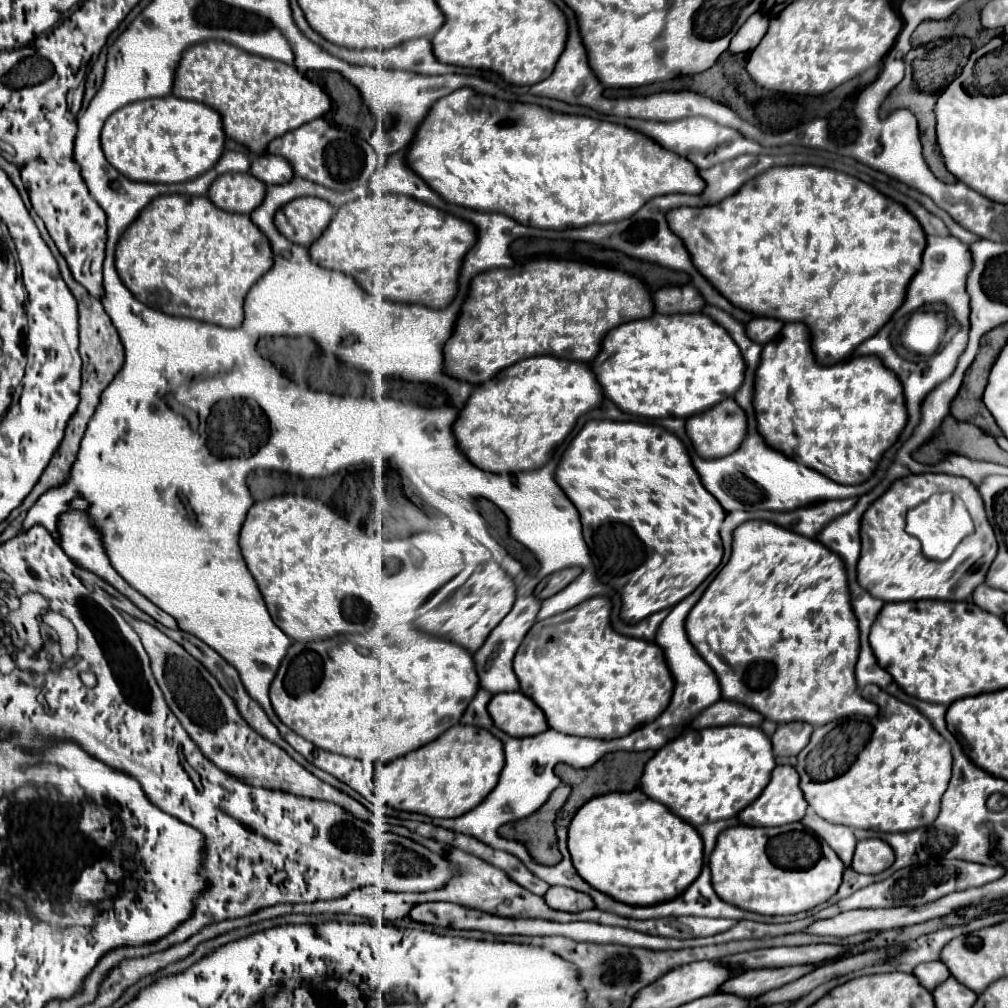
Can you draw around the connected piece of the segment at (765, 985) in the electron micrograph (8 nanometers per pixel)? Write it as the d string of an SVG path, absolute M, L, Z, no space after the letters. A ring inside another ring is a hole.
M789 966L789 968L761 968L761 970L747 970L737 976L731 976L719 992L723 994L733 994L739 998L755 998L761 996L773 988L785 986L805 974L815 970L815 966Z

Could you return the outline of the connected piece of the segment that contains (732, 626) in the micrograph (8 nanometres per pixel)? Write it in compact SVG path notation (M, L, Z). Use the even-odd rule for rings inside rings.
M753 520L753 522L741 524L733 532L729 562L721 568L721 572L715 576L715 580L707 586L701 600L687 614L685 630L687 630L689 642L695 646L695 650L705 658L705 662L717 674L723 700L731 700L731 702L739 702L743 706L749 706L751 710L757 710L765 720L771 720L777 724L787 724L787 722L799 720L799 722L811 724L811 726L823 726L825 722L833 722L837 718L849 718L856 714L867 717L877 715L877 706L873 702L867 702L861 698L861 694L857 692L857 682L853 678L853 666L857 664L857 654L859 654L859 626L857 626L857 618L855 618L851 602L849 602L845 568L841 566L841 558L837 558L837 554L833 554L831 550L825 550L825 546L817 540L801 538L799 534L793 534L793 532L779 528L779 526L773 526L771 522ZM757 664L773 666L773 672L749 672L749 668L757 666Z

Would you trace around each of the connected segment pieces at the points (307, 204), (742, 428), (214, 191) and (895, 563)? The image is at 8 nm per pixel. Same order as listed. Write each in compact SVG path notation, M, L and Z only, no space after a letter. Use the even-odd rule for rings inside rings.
M295 198L275 212L275 226L289 242L307 248L323 234L333 210L321 198Z
M725 398L725 402L719 402L717 406L685 420L685 432L691 438L691 444L701 458L721 458L721 456L735 452L739 448L739 444L743 442L743 438L747 434L745 412L737 406L737 402L733 398Z
M223 174L211 184L207 198L233 214L251 214L265 198L265 184L251 174Z
M911 474L895 480L885 494L881 494L861 518L861 558L857 562L857 582L873 596L883 602L901 602L901 600L965 600L971 596L973 588L983 584L985 570L997 554L997 540L993 528L989 526L981 496L977 488L967 478L957 478L949 474ZM935 492L955 492L963 498L975 532L963 540L963 548L955 548L953 558L941 562L929 562L921 554L921 544L917 538L911 538L905 532L905 514L925 502Z

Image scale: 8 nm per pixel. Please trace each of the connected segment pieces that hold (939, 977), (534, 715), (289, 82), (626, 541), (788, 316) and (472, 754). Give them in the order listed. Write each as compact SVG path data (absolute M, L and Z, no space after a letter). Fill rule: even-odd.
M925 962L925 964L919 964L915 970L913 970L913 976L919 980L919 984L927 990L933 990L935 986L939 986L941 982L945 982L945 978L949 978L949 970L943 962Z
M523 692L495 694L489 702L489 714L495 726L509 736L529 736L549 728L541 708Z
M217 40L189 46L181 54L173 96L197 100L219 112L225 136L249 148L251 154L263 154L271 140L321 118L331 108L329 96L293 66L247 54L237 50L237 46Z
M589 420L583 430L571 440L569 448L565 450L557 470L555 470L555 480L557 484L563 488L563 492L567 494L567 498L575 504L575 508L581 514L581 524L583 524L583 540L589 546L593 564L597 568L597 576L599 580L605 584L609 584L619 596L621 596L621 614L619 618L625 624L635 624L659 610L671 608L677 602L681 602L685 596L689 596L719 564L723 558L723 544L719 538L719 528L725 520L725 510L721 510L721 504L717 502L717 498L713 498L705 486L701 484L701 480L697 478L697 472L693 470L691 462L689 462L689 454L683 446L683 442L667 432L661 426L653 426L653 424L641 424L641 422L613 422L613 420Z
M819 166L771 168L771 170L751 178L749 182L745 182L745 186L741 186L741 190L737 190L733 196L725 198L723 202L717 202L713 206L701 206L701 208L685 206L685 208L669 210L667 224L669 224L669 230L675 236L679 236L683 246L689 250L693 266L697 270L701 270L701 274L707 278L707 282L711 282L711 286L721 296L725 296L733 306L747 310L755 316L769 316L769 318L777 318L781 322L803 322L809 330L809 338L813 344L811 352L815 356L815 362L821 366L833 366L833 364L849 358L861 342L865 342L867 338L877 334L877 330L893 316L893 312L905 300L907 284L913 278L913 274L917 272L919 264L921 264L921 254L925 250L925 232L923 232L921 224L907 212L905 206L883 196L881 192L877 192L873 186L861 182L859 178L847 176L847 174L831 170L831 168L819 168Z
M457 724L445 730L445 734L441 734L437 740L393 762L387 762L387 764L377 762L375 772L373 772L373 794L379 800L383 800L387 806L397 808L397 810L417 812L417 814L425 814L431 818L457 818L473 810L477 804L481 804L481 800L495 788L503 766L505 766L505 756L503 756L501 740L497 740L485 728Z

